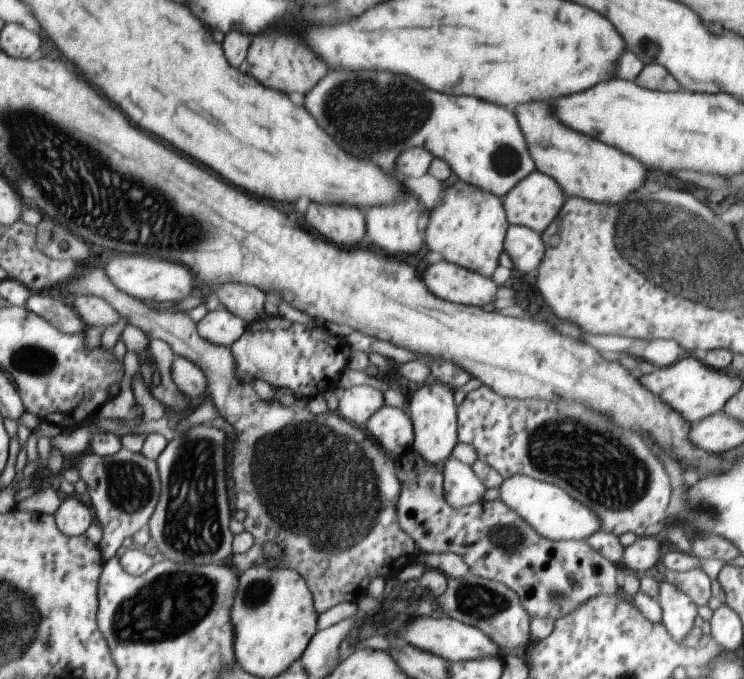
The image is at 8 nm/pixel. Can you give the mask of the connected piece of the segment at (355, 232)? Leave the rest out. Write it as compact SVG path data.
M314 202L308 212L308 222L322 236L328 236L328 240L340 244L340 248L358 246L366 234L364 212L360 212L358 208L326 206Z

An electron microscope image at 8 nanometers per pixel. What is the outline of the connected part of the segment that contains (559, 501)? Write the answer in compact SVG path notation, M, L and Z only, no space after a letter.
M515 475L504 479L498 490L500 500L526 520L543 538L552 541L586 540L601 528L599 518L591 509L551 483L527 475Z

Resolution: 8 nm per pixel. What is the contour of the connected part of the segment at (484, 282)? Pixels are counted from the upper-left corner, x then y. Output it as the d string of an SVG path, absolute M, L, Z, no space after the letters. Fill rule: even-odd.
M444 260L428 265L423 278L436 296L466 306L482 306L492 302L498 288L490 277Z

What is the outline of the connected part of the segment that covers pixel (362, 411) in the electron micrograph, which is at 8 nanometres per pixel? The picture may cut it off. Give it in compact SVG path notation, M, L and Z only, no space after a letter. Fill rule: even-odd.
M357 386L343 390L339 396L337 414L353 424L365 427L366 422L382 407L382 392L372 386Z

